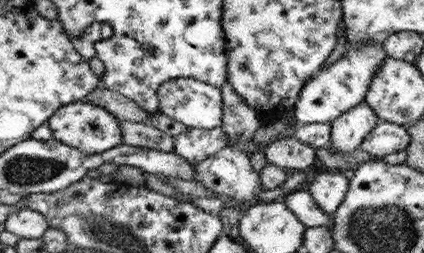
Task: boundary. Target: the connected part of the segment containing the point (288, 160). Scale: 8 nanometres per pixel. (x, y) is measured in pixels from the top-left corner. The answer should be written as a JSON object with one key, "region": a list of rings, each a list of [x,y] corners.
{"region":[[[290,136],[268,144],[264,155],[268,165],[307,171],[307,168],[314,163],[317,152],[315,148]]]}

